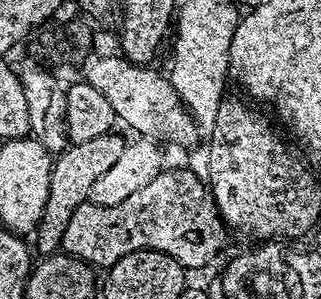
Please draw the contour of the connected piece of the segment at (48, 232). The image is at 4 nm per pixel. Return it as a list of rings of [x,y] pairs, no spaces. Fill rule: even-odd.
[[[110,131],[106,134],[93,138],[92,141],[68,145],[54,160],[49,168],[45,182],[45,195],[43,201],[42,218],[36,223],[33,233],[33,246],[38,255],[54,255],[62,245],[65,228],[70,218],[80,205],[88,201],[89,191],[92,190],[97,178],[105,174],[121,158],[126,139]]]

